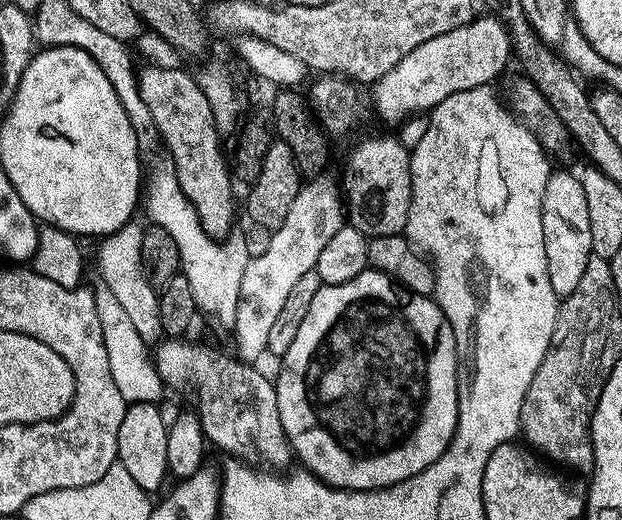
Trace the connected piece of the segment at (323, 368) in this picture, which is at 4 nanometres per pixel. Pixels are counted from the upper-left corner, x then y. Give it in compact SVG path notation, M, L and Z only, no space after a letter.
M368 270L353 281L348 281L345 285L323 286L319 290L319 294L315 294L315 302L311 306L311 311L307 314L307 319L303 321L303 326L299 330L295 343L291 345L291 350L287 350L287 354L283 357L285 364L281 368L281 377L276 377L277 397L279 398L279 414L283 418L283 430L285 437L289 439L289 445L292 446L298 461L302 460L304 467L308 469L312 475L319 480L324 480L331 488L340 488L342 492L378 492L381 488L390 488L396 484L407 482L411 478L415 478L419 474L423 474L435 462L439 462L439 458L443 458L443 454L449 451L451 442L457 433L457 422L459 420L459 390L461 384L457 380L457 360L459 364L459 353L457 350L457 339L453 333L453 328L449 325L449 319L443 314L443 310L438 306L436 299L428 296L417 296L413 292L407 292L404 288L397 285L390 276L384 276L382 272L374 272Z

